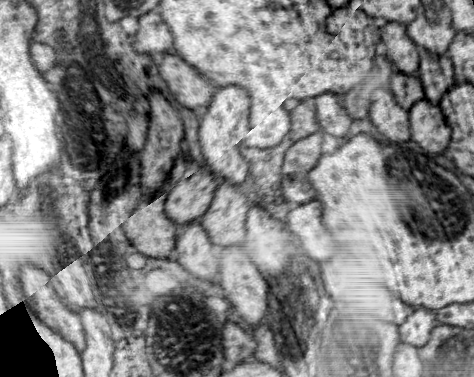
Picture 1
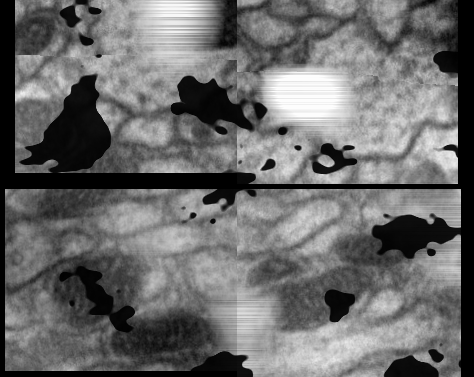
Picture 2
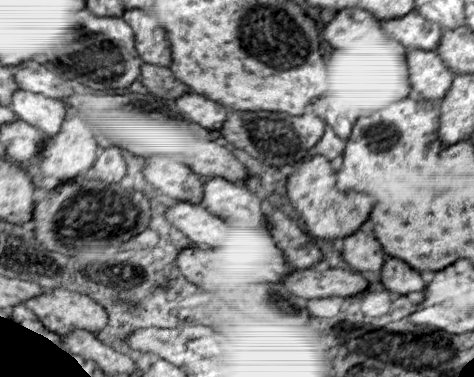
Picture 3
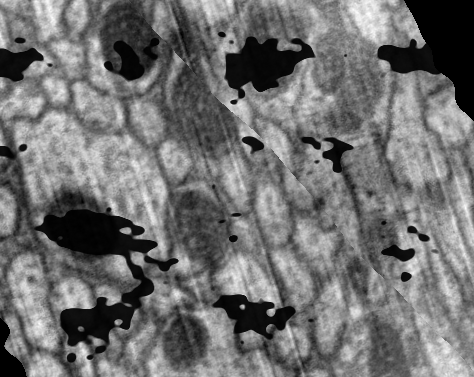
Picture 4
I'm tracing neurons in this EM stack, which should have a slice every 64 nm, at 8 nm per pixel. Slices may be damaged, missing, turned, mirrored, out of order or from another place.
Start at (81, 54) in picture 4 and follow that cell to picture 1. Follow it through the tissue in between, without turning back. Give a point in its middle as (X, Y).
(407, 365)

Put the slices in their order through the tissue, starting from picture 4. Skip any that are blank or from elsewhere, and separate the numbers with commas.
4, 3, 2, 1

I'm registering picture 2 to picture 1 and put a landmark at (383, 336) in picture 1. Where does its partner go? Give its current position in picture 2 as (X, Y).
(30, 96)

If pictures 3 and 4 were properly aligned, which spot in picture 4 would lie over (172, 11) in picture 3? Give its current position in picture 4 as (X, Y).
(66, 123)

